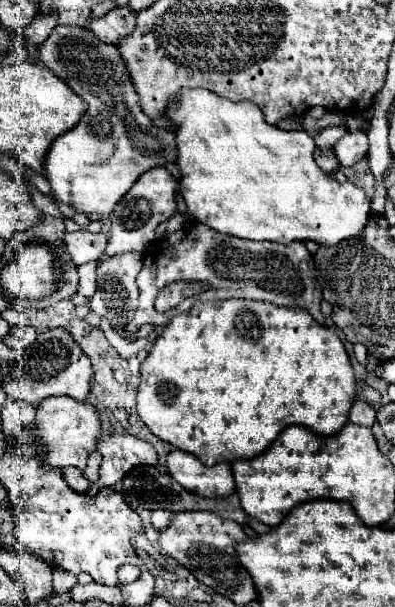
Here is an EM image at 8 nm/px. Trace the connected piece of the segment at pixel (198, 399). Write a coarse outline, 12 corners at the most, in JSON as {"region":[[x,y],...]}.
{"region":[[197,301],[141,363],[137,413],[205,465],[289,425],[357,383],[303,309]]}

